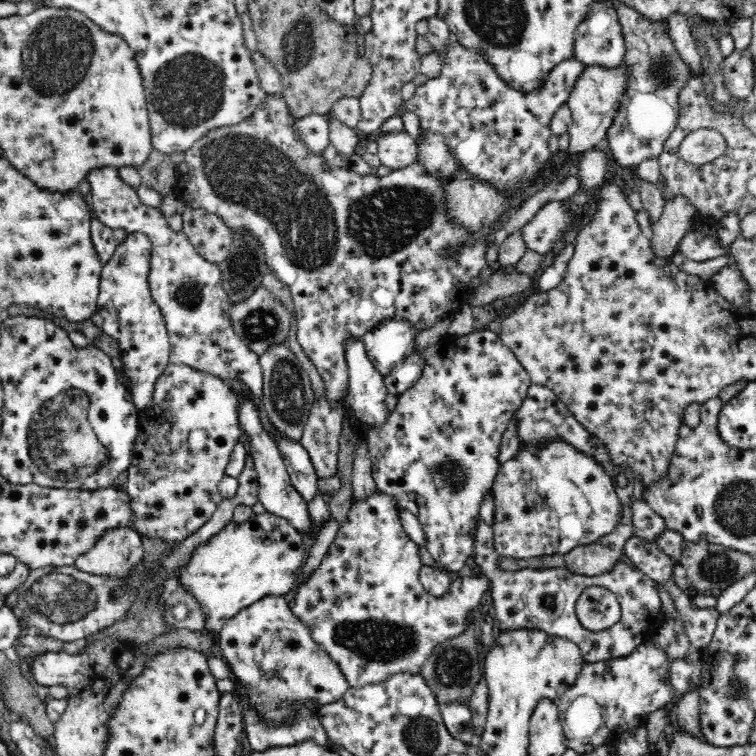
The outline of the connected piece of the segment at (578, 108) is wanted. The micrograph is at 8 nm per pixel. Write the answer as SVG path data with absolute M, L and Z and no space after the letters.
M625 63L616 70L607 70L601 66L586 66L582 76L576 80L576 84L567 100L571 110L572 123L568 129L568 152L579 153L605 143L608 128L612 126L613 118L624 96L627 76L625 75Z

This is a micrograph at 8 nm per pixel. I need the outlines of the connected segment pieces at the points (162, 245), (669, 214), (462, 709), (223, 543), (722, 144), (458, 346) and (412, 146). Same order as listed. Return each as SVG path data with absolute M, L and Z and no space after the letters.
M114 167L91 168L85 176L92 192L93 217L112 230L142 232L151 240L153 254L149 285L154 301L164 315L171 344L169 362L190 365L199 371L219 376L244 389L257 403L264 398L264 380L258 353L252 351L232 328L228 292L222 284L218 263L205 260L183 234L171 229L158 208L145 206L137 190L128 186Z
M684 197L668 202L662 216L651 225L652 238L649 241L652 253L662 259L672 259L679 250L679 242L693 230L695 214Z
M462 702L439 704L442 718L449 734L467 744L476 743L470 708Z
M268 511L262 514L252 513L242 522L230 521L208 540L198 543L191 550L187 561L177 568L175 578L177 584L200 605L205 620L203 629L217 634L226 620L255 600L260 600L268 593L282 595L290 592L295 586L294 582L300 579L300 565L307 556L302 542L302 536L288 520Z
M698 129L682 140L677 154L687 163L703 165L719 161L726 154L726 148L728 141L720 131Z
M488 327L478 328L477 331L468 332L464 336L448 334L442 340L438 340L434 344L428 344L426 348L422 348L416 354L421 356L423 360L421 375L410 388L397 395L395 409L388 414L386 420L382 424L371 427L371 432L366 437L367 452L369 453L372 477L377 490L418 517L423 530L423 545L430 552L430 556L434 558L435 564L445 571L454 570L454 572L458 572L462 571L462 568L466 566L466 562L474 554L476 530L478 530L478 522L482 520L480 506L488 498L493 500L492 486L494 486L494 480L496 480L496 476L501 472L503 466L503 463L500 462L502 436L508 430L510 420L515 418L517 410L524 404L524 400L528 396L528 388L532 386L533 382L516 355L504 344L501 337Z
M403 130L396 134L380 135L375 141L380 162L390 170L404 168L417 159L416 138Z

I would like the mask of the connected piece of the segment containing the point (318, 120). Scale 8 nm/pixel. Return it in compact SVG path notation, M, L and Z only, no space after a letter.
M291 114L291 126L299 142L314 156L322 156L330 146L328 121L325 115L296 116Z

